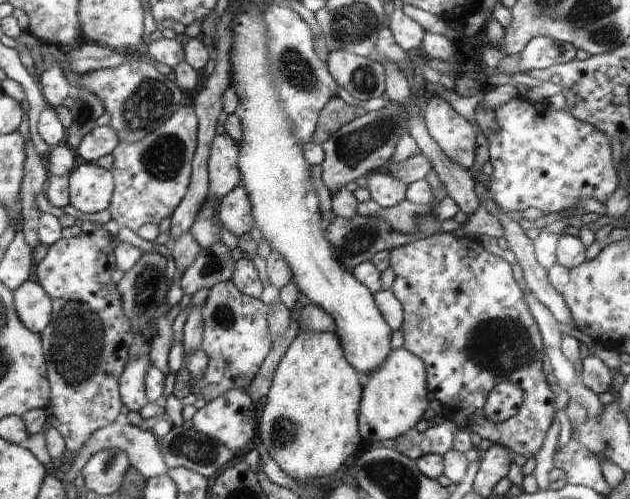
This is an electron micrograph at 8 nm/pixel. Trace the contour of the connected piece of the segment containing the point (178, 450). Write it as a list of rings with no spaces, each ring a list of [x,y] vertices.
[[[188,424],[173,426],[167,435],[158,438],[158,444],[160,445],[161,457],[169,470],[171,468],[184,467],[212,480],[229,463],[235,460],[234,451],[229,451],[225,445],[221,445],[213,437],[205,437],[205,433],[195,431]]]

